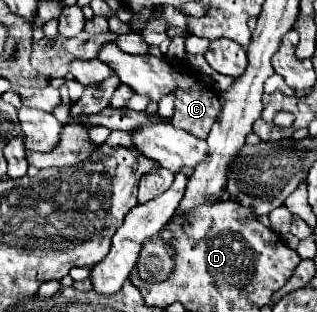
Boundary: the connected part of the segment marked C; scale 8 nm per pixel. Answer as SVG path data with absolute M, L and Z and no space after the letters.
M113 42L103 44L97 52L97 58L101 58L105 64L109 64L117 72L117 76L123 84L131 86L137 94L147 94L155 102L159 102L161 96L175 92L175 126L181 130L187 130L193 136L207 138L211 126L217 122L217 116L221 112L221 102L219 102L217 92L205 88L193 72L189 76L189 72L183 70L183 66L173 60L127 54Z

